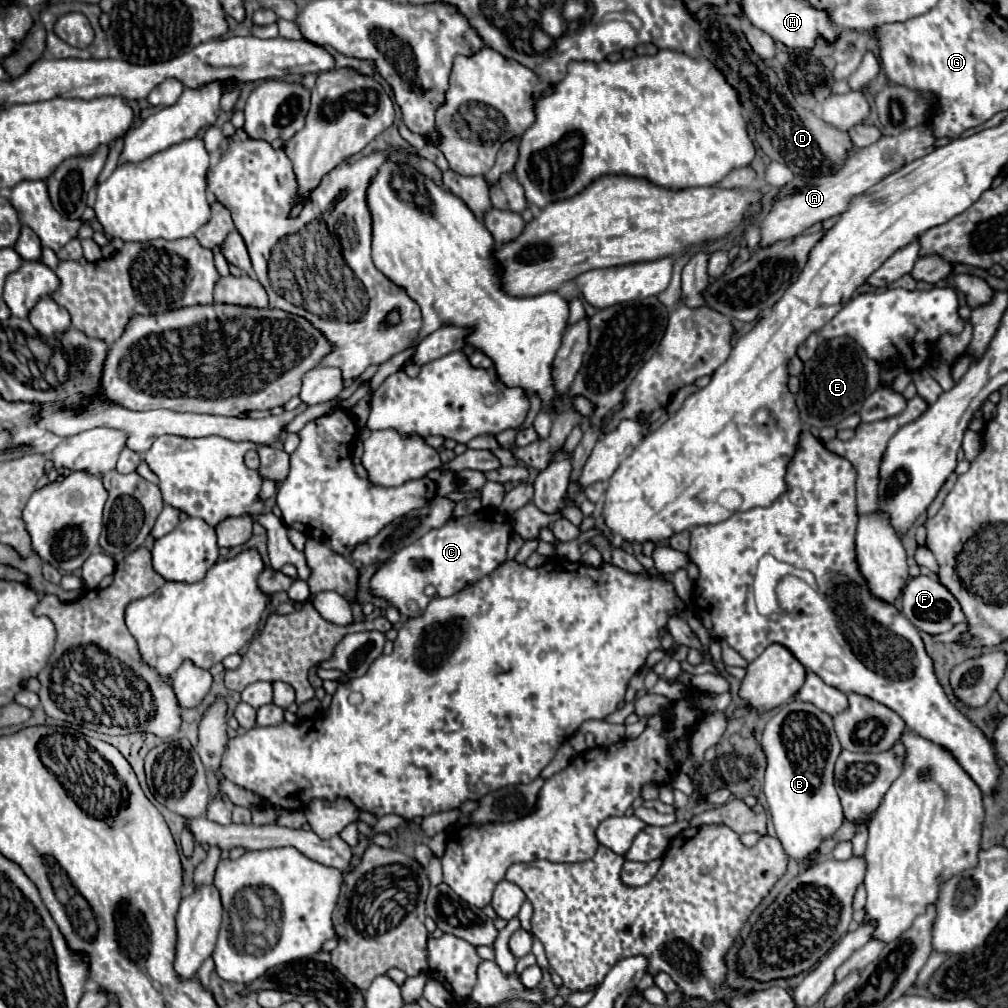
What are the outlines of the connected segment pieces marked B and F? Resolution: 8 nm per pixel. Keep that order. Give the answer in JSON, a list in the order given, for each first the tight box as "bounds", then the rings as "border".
[{"bounds":[760,699,844,865],"border":[[[794,699],[778,707],[766,723],[760,745],[768,763],[764,793],[776,835],[788,855],[796,857],[800,865],[808,865],[808,855],[816,851],[822,839],[832,835],[844,819],[834,787],[834,763],[842,749],[832,727],[832,717],[816,705]]]},{"bounds":[902,575,964,635],"border":[[[918,575],[918,577],[912,577],[906,583],[906,587],[902,591],[902,613],[916,629],[930,633],[930,635],[946,633],[946,631],[950,631],[952,627],[956,627],[958,623],[964,621],[964,613],[960,609],[958,601],[932,575]]]}]

